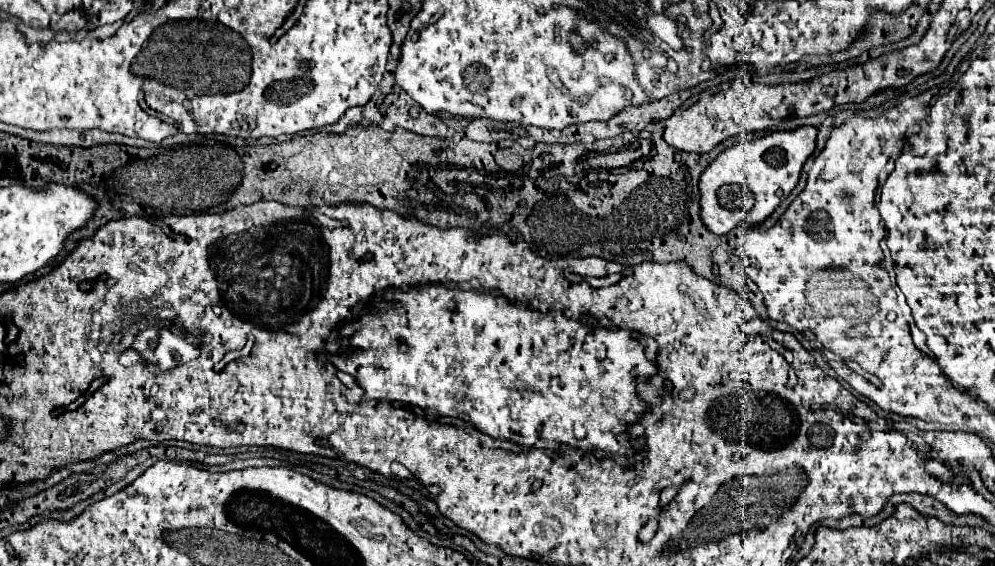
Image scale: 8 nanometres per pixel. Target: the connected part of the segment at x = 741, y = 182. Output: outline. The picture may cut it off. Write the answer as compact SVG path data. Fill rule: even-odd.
M806 125L794 131L776 131L748 143L736 143L722 151L700 175L704 225L716 235L726 235L744 221L758 225L770 217L780 201L796 187L800 171L816 147L816 133L816 127Z

